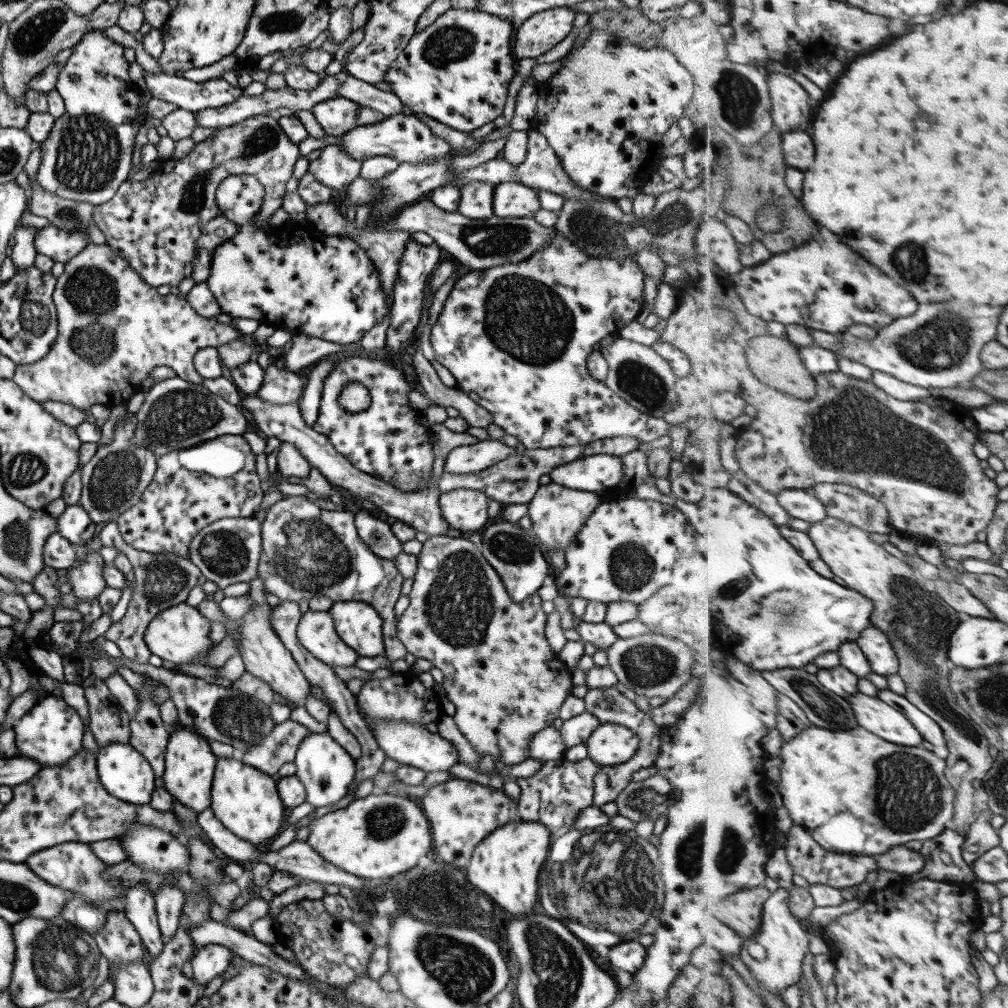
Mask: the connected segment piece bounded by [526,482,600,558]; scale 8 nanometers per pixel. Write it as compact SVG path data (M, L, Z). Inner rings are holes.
M550 482L546 485L538 485L535 494L527 502L527 515L531 520L531 530L534 533L534 539L538 546L543 550L545 558L551 550L564 551L574 540L575 532L583 526L590 512L600 503L597 493L576 491L569 488L563 488L558 484Z

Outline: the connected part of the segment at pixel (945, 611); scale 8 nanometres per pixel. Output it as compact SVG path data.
M828 516L819 522L812 523L808 534L815 542L821 559L829 564L836 576L841 578L850 589L855 589L873 600L874 610L871 614L871 618L873 618L871 622L877 628L883 628L883 632L887 632L887 636L891 636L891 640L895 640L895 652L899 652L899 660L901 660L899 674L907 682L905 684L907 686L905 696L917 708L923 709L923 712L938 721L946 733L947 748L950 751L946 759L946 764L949 766L946 776L958 793L954 802L954 819L950 821L949 827L967 837L968 834L965 833L964 829L970 824L968 819L974 816L974 805L978 792L974 788L974 781L986 778L987 772L990 772L993 767L994 759L989 756L990 733L975 721L966 710L963 710L962 706L957 704L957 696L951 688L952 668L947 666L951 658L947 658L947 654L950 654L951 635L961 621L959 614L949 603L933 597L933 593L931 593L933 590L929 583L925 582L906 561L895 558L881 544L877 544L871 539L869 531L849 524L847 521Z

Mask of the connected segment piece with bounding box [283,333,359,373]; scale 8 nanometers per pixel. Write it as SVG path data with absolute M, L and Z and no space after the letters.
M301 333L291 336L290 342L291 348L283 354L283 357L285 360L284 370L292 373L309 369L331 352L353 350L355 347L359 347L358 342L349 345L337 345Z

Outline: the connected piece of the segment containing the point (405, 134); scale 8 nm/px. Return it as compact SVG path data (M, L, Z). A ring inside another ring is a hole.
M403 112L393 116L383 117L379 122L366 124L347 129L345 133L339 135L341 143L339 150L347 154L351 160L359 162L365 161L372 156L391 156L397 162L419 163L421 161L431 161L441 159L441 157L452 156L450 146L439 136L435 136L427 124L415 118L415 114L405 115Z

